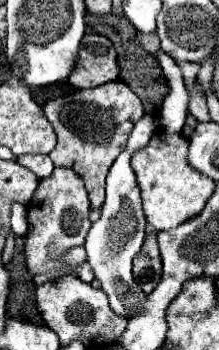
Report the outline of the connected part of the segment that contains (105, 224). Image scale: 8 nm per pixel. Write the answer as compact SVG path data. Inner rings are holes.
M144 114L142 120L134 126L128 146L124 152L116 158L116 162L110 166L108 178L106 178L106 200L102 206L102 216L98 222L92 224L88 236L86 236L86 252L88 252L88 264L94 270L94 276L102 282L102 290L108 294L110 308L114 314L124 318L134 318L140 312L144 312L146 306L146 294L132 278L132 260L138 254L142 242L144 242L144 228L146 218L142 212L142 200L140 200L140 188L136 184L134 170L130 168L130 156L158 130L158 120L152 114ZM144 132L150 132L150 136L144 138Z

